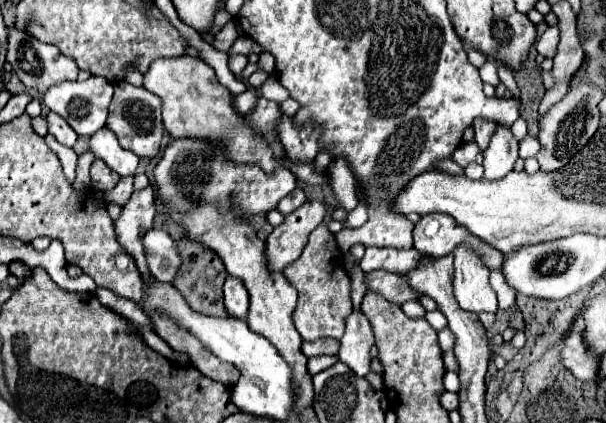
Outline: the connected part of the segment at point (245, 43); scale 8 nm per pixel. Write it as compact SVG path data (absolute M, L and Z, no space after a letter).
M242 35L230 48L228 55L242 54L248 56L251 53L260 54L261 52L262 47L258 43L256 43L251 37Z

